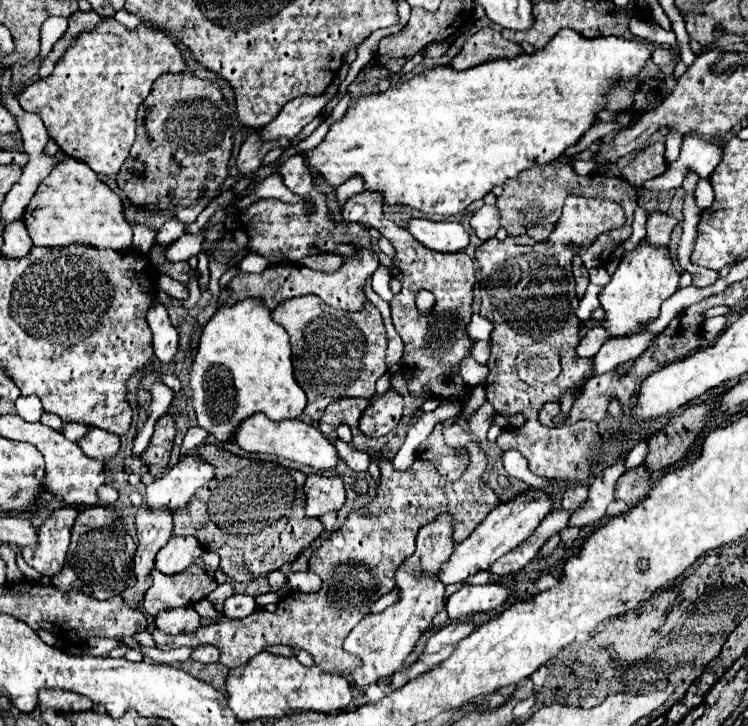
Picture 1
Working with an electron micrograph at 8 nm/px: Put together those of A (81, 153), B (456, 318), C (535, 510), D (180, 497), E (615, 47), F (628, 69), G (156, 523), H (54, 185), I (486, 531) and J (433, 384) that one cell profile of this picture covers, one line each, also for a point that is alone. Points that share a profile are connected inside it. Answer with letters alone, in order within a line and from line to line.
A
B J
C I
D
E F
G
H

